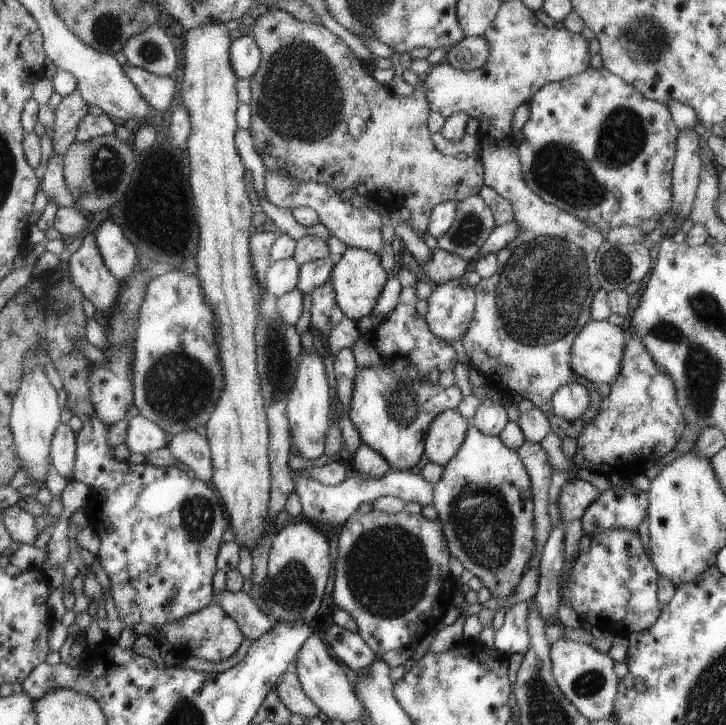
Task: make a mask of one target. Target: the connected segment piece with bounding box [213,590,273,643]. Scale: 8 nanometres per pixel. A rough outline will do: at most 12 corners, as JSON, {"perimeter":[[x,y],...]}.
{"perimeter":[[217,591],[226,611],[251,643],[273,620],[241,591]]}

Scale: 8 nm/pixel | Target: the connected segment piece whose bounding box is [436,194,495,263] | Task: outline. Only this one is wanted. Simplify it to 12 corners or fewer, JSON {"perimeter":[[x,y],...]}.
{"perimeter":[[477,195],[456,201],[436,248],[472,262],[494,229]]}

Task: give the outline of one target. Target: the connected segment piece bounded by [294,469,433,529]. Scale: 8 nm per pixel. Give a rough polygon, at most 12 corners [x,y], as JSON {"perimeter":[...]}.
{"perimeter":[[392,469],[379,478],[350,473],[336,485],[300,475],[303,516],[341,528],[361,502],[395,497],[432,504],[421,473]]}

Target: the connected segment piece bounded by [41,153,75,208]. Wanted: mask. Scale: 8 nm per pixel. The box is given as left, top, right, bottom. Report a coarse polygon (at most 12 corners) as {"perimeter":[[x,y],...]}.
{"perimeter":[[51,154],[42,177],[42,199],[75,206],[64,181],[62,157]]}

